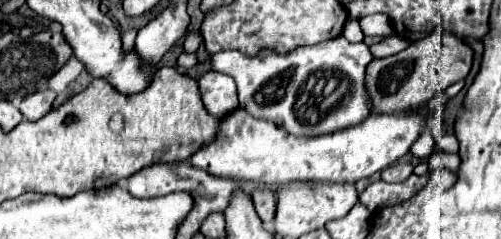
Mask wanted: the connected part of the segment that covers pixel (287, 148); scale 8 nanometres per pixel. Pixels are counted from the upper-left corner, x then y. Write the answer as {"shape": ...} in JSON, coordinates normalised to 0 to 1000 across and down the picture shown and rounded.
{"shape":[[[485,456],[457,473],[433,590],[397,623],[381,657],[381,690],[429,741],[461,741],[485,757],[569,774],[581,757],[653,757],[653,766],[709,766],[725,741],[776,699],[804,657],[824,590],[848,548],[848,490],[840,481],[737,481],[717,523],[693,531],[637,573],[589,573],[537,506],[509,498]]]}

